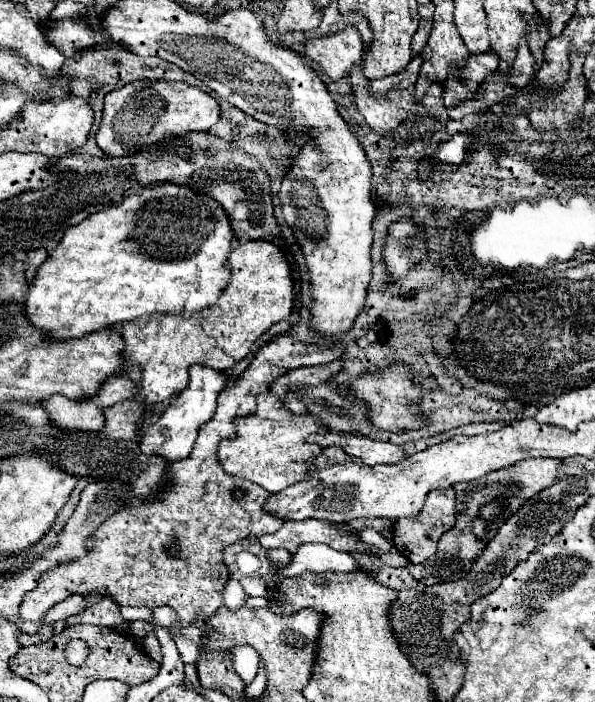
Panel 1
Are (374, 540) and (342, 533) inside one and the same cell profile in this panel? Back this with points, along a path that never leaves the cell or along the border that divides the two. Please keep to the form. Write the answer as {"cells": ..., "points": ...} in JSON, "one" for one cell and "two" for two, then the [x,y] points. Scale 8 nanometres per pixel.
{"cells":"two","points":[[355,555],[357,542],[359,540],[359,535],[362,530],[365,530],[366,528],[373,528],[376,532],[381,533]]}

